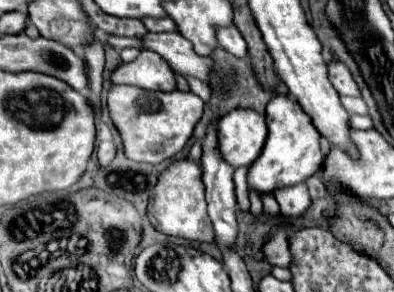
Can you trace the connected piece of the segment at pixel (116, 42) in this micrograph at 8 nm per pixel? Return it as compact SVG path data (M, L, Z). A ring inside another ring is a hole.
M107 34L107 43L118 51L128 47L135 47L140 50L142 49L141 42L136 38L120 37Z

